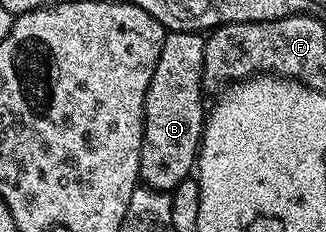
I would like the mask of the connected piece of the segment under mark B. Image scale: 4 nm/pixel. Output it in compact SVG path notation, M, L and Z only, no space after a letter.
M166 31L163 50L159 50L159 62L155 62L155 74L151 74L151 86L147 86L145 99L139 180L146 188L170 193L179 182L190 179L194 171L207 115L207 104L201 101L205 92L204 53L205 36L202 33Z

